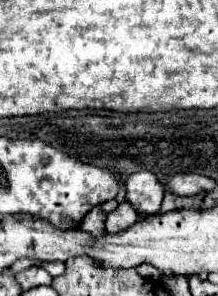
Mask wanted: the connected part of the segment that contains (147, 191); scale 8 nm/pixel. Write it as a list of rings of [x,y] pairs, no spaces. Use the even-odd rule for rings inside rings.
[[[138,171],[126,179],[126,203],[134,205],[142,215],[154,215],[160,211],[164,187],[150,171]]]

